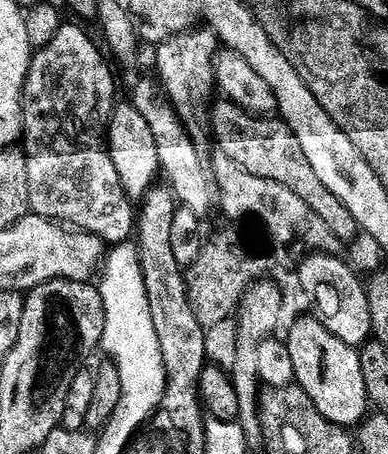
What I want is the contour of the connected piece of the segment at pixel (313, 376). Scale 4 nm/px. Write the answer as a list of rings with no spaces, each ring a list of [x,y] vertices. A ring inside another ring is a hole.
[[[314,314],[301,316],[285,335],[285,342],[293,360],[294,382],[309,393],[309,401],[317,405],[321,415],[339,427],[354,429],[360,426],[369,412],[369,400],[358,350],[325,329]]]

